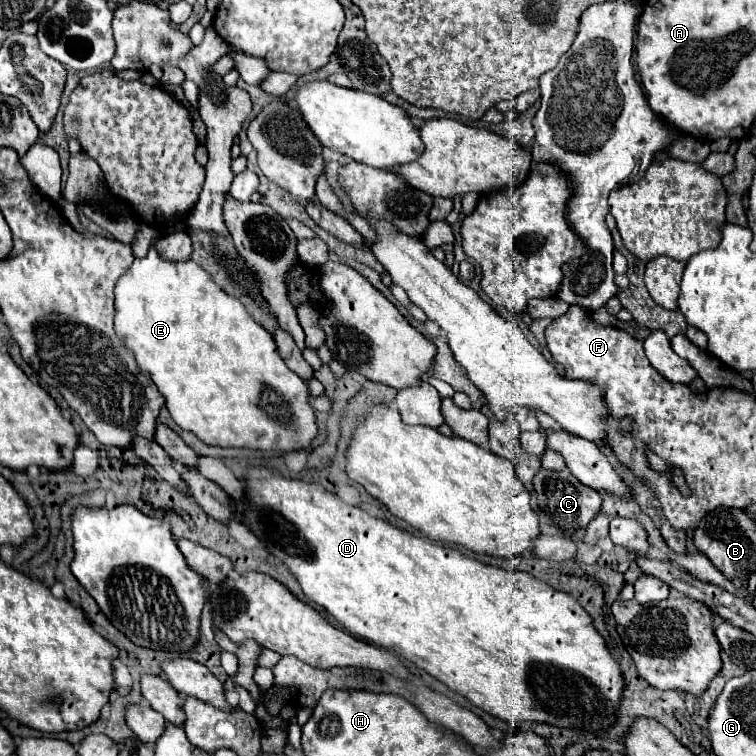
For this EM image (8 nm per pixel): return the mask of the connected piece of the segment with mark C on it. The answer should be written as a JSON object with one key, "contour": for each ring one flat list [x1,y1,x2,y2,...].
{"contour":[[541,470,533,478,533,486,535,486,535,492,537,492,539,510,565,536,571,536,573,532,589,526,589,522,601,512,599,492,589,488,589,486,583,486,581,482,577,482,577,478,573,478,573,474,569,470,563,470,563,472]]}

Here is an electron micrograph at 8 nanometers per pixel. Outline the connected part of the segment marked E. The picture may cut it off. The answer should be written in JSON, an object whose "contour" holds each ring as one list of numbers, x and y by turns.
{"contour":[[159,236,151,242,151,248,147,252,147,256,137,258,133,262,133,266,127,270,127,274,121,276,121,280,115,286,115,332,119,336,119,340,123,340,123,346,127,350,133,352,139,368,143,372,147,372,153,380,153,384,159,388,159,392,165,396,165,404,167,410,171,414,171,418,183,428,193,432,195,436,199,436,203,442,207,444,217,444,217,446,235,446,235,448,261,448,261,450,303,450,309,446,309,442,315,438,317,434,317,426,315,426,315,414,313,408,307,404,307,396,309,390,305,386,305,382,287,368,287,364,279,358,277,354,277,346,273,342,273,336,261,328,245,310,245,306,229,296,227,292,223,292,211,278,211,274,207,270,203,270,197,262,193,260,183,260,183,262,171,262,161,258,161,254,157,252,155,244,157,244]]}

